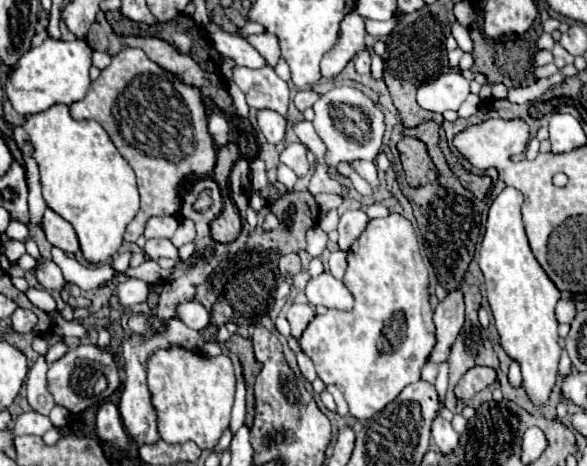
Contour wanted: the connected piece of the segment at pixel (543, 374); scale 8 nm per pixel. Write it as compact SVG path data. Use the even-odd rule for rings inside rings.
M504 188L488 212L486 234L480 248L480 268L486 278L486 296L492 310L500 346L520 364L522 388L534 406L546 406L558 378L562 348L558 346L558 320L554 306L560 290L534 258L520 216L522 194L516 188Z

